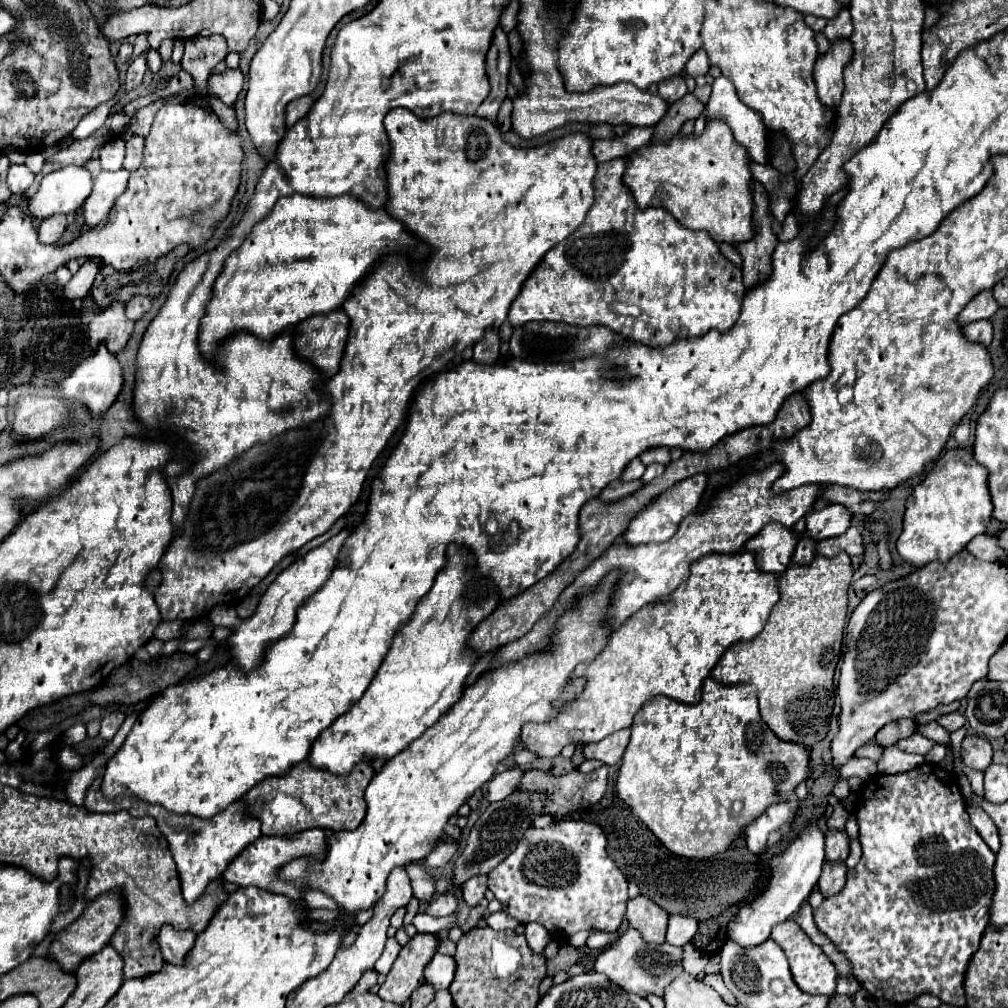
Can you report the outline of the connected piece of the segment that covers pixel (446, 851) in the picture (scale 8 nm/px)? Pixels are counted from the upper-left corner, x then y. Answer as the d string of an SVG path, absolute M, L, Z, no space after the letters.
M441 840L441 842L437 842L435 844L435 848L427 854L427 868L441 868L441 866L445 866L453 856L455 856L455 852L459 850L459 842L455 840L455 842L447 842L447 840Z

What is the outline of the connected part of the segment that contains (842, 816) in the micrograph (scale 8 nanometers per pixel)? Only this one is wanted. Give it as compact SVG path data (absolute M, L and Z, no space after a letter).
M829 795L829 804L833 806L833 815L827 820L828 828L832 830L844 830L848 818L848 812L842 808L840 801L833 795Z

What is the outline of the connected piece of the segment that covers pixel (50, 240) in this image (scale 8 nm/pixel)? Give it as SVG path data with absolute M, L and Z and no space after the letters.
M55 214L43 220L39 226L39 240L43 244L55 244L61 238L61 234L65 232L65 226L67 226L67 218L63 214Z

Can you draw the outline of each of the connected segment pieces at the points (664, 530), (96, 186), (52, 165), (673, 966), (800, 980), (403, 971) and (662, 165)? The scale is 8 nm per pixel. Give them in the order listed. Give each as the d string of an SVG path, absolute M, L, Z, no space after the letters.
M695 474L671 488L667 488L663 494L657 496L657 500L653 504L649 504L643 512L637 514L635 520L631 520L627 532L623 534L625 542L631 544L631 546L639 546L639 544L651 544L651 542L663 542L663 540L669 540L679 524L683 522L683 518L699 504L703 492L707 488L707 476L705 474Z
M125 168L117 172L101 170L99 176L93 178L93 192L83 204L85 224L89 228L97 226L97 222L101 222L107 216L107 212L115 204L115 198L119 198L119 194L123 194L123 190L127 188L127 180L129 172Z
M93 134L93 136L89 136L89 138L83 138L83 140L73 140L67 148L57 150L57 152L45 162L43 170L35 176L35 182L33 182L33 186L25 192L25 196L31 196L31 194L37 192L39 182L41 182L41 178L43 178L45 174L49 174L49 172L53 172L53 170L59 170L59 168L65 168L65 166L69 166L69 164L73 164L73 166L85 166L85 164L89 162L89 158L93 156L93 150L97 148L97 144L105 144L105 140L107 140L105 134Z
M629 928L625 934L621 934L617 938L617 942L607 946L597 956L595 972L603 972L607 978L611 978L611 982L619 984L621 988L631 990L633 994L663 996L663 990L671 982L671 978L675 978L683 972L681 948L675 948L667 942L665 944L649 944L641 938L641 934L635 928Z
M787 920L777 924L771 930L771 938L783 948L783 952L789 958L789 966L793 972L793 980L795 984L805 992L805 994L823 994L823 996L833 996L835 994L835 982L837 982L837 970L833 966L833 962L829 960L829 956L821 950L821 946L813 944L807 934L799 928L799 924L795 920Z
M417 934L403 946L401 954L397 956L393 968L387 974L387 980L379 988L379 996L387 1002L405 1004L415 988L419 988L423 978L423 968L437 952L439 938L435 934Z
M711 120L707 122L703 134L681 134L677 132L667 142L649 142L647 146L641 146L639 150L625 156L627 168L623 174L623 184L631 190L637 208L645 210L651 206L663 206L667 212L673 214L673 218L689 228L689 230L703 230L707 232L715 244L741 244L755 236L755 226L751 222L753 218L753 194L751 194L751 182L753 174L749 164L753 162L747 154L747 150L733 138L731 128L723 120Z

